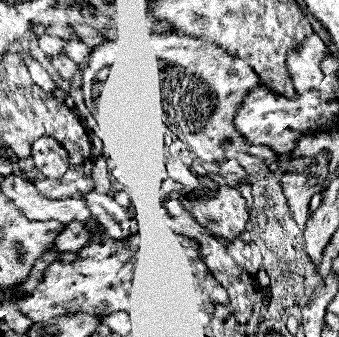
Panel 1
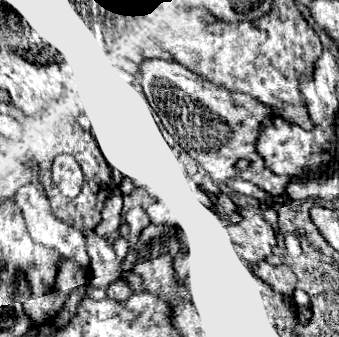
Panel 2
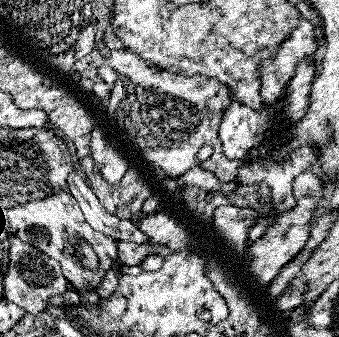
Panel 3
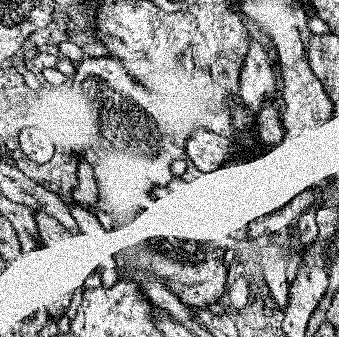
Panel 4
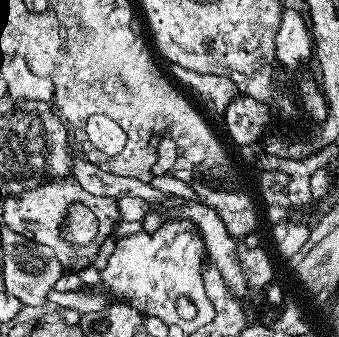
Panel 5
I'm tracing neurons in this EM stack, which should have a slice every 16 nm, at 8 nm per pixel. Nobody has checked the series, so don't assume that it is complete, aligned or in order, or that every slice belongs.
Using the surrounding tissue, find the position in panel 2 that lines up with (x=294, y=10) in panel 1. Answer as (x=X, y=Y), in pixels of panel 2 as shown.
(x=301, y=28)

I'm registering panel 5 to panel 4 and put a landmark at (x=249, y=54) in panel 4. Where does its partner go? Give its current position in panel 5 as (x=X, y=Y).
(x=283, y=25)

